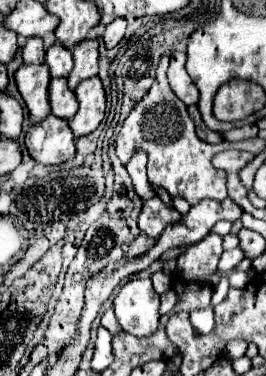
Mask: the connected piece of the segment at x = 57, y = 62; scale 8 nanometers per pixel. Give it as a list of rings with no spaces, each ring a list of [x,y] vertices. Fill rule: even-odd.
[[[54,42],[46,50],[46,64],[50,68],[50,76],[68,76],[72,70],[72,52],[60,42]]]

